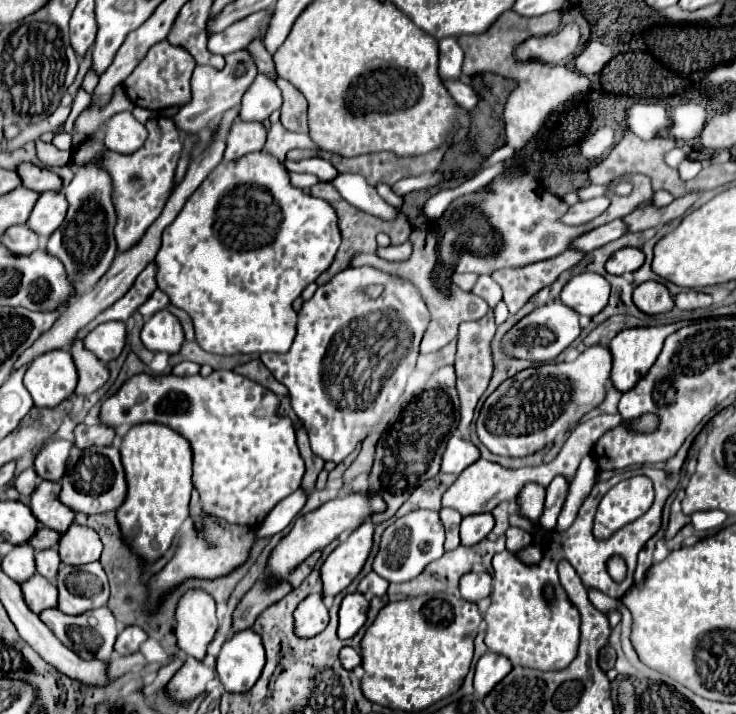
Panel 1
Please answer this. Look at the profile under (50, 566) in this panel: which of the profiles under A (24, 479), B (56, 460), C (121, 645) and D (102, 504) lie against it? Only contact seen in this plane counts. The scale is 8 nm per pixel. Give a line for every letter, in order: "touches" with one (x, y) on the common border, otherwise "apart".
A: apart
B: apart
C: apart
D: apart

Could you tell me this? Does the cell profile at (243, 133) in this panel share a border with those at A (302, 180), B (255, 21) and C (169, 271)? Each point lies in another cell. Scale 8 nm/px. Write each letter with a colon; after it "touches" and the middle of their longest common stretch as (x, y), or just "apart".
A: apart
B: apart
C: touches (243, 155)

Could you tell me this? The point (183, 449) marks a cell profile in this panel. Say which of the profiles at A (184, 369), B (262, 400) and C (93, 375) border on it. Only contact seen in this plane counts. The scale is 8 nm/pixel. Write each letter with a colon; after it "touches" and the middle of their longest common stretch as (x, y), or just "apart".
A: apart
B: touches (180, 435)
C: apart

